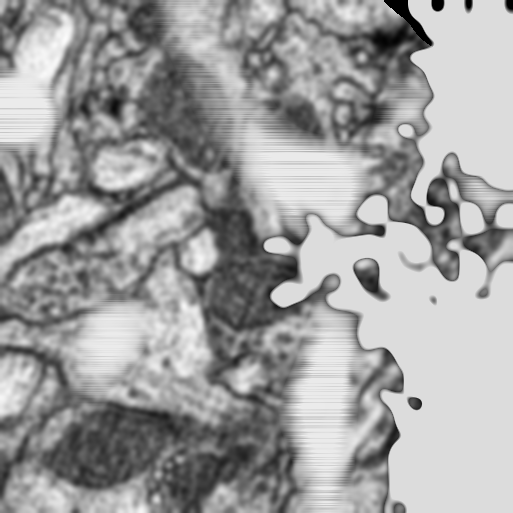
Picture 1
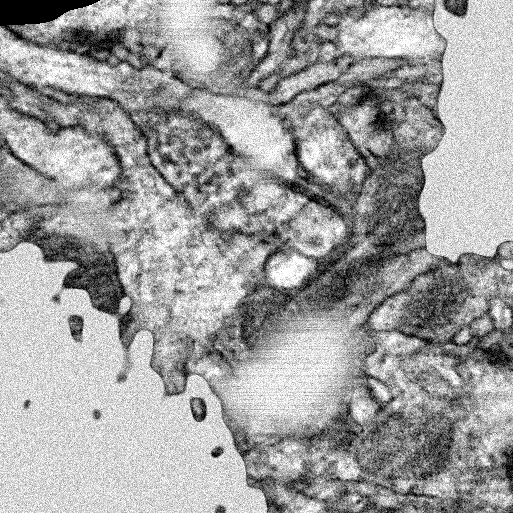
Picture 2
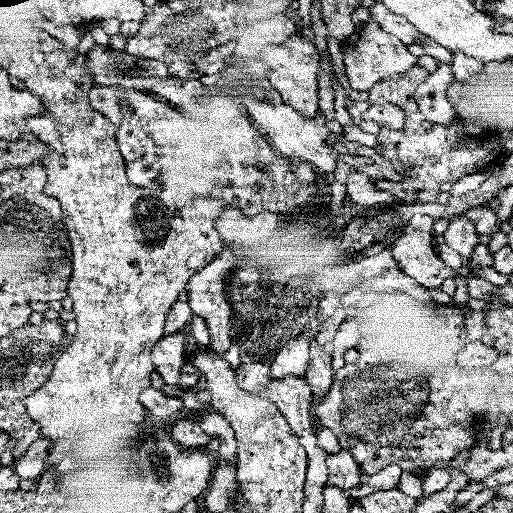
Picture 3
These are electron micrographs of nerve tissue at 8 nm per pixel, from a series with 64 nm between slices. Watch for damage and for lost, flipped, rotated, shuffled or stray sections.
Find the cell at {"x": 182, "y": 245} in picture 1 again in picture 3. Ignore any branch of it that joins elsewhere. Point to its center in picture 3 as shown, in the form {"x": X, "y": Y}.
{"x": 234, "y": 227}

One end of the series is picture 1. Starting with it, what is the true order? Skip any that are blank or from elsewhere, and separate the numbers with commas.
1, 2, 3

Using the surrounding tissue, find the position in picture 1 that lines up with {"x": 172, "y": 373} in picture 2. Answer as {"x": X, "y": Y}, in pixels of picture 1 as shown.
{"x": 235, "y": 406}

